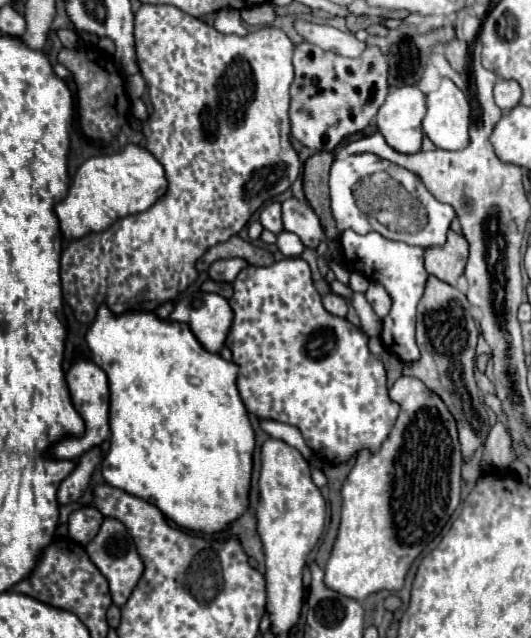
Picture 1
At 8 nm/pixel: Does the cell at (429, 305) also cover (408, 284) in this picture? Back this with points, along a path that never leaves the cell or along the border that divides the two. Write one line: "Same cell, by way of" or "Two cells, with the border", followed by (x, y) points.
Two cells, with the border (404, 363), (415, 362), (420, 357), (420, 351), (416, 342), (416, 312), (419, 301), (424, 293), (428, 275)

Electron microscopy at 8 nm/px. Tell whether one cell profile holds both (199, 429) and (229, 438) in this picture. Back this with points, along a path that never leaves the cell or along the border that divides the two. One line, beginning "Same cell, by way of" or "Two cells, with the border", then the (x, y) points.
Same cell, by way of (219, 420)

